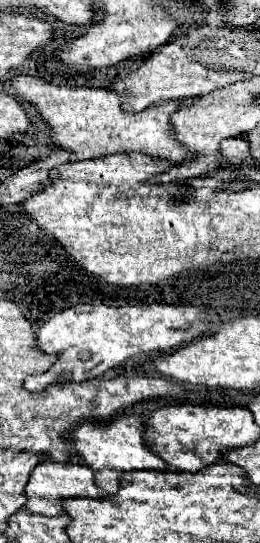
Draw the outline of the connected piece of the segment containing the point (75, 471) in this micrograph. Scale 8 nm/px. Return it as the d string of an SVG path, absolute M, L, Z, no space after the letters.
M45 460L43 464L39 464L39 468L35 468L35 472L31 472L31 480L27 484L25 508L29 512L41 514L41 516L61 516L61 514L65 514L63 500L77 498L77 496L85 496L85 498L103 498L105 496L105 492L95 484L93 470L81 462L75 462L75 460L69 460L63 464Z

